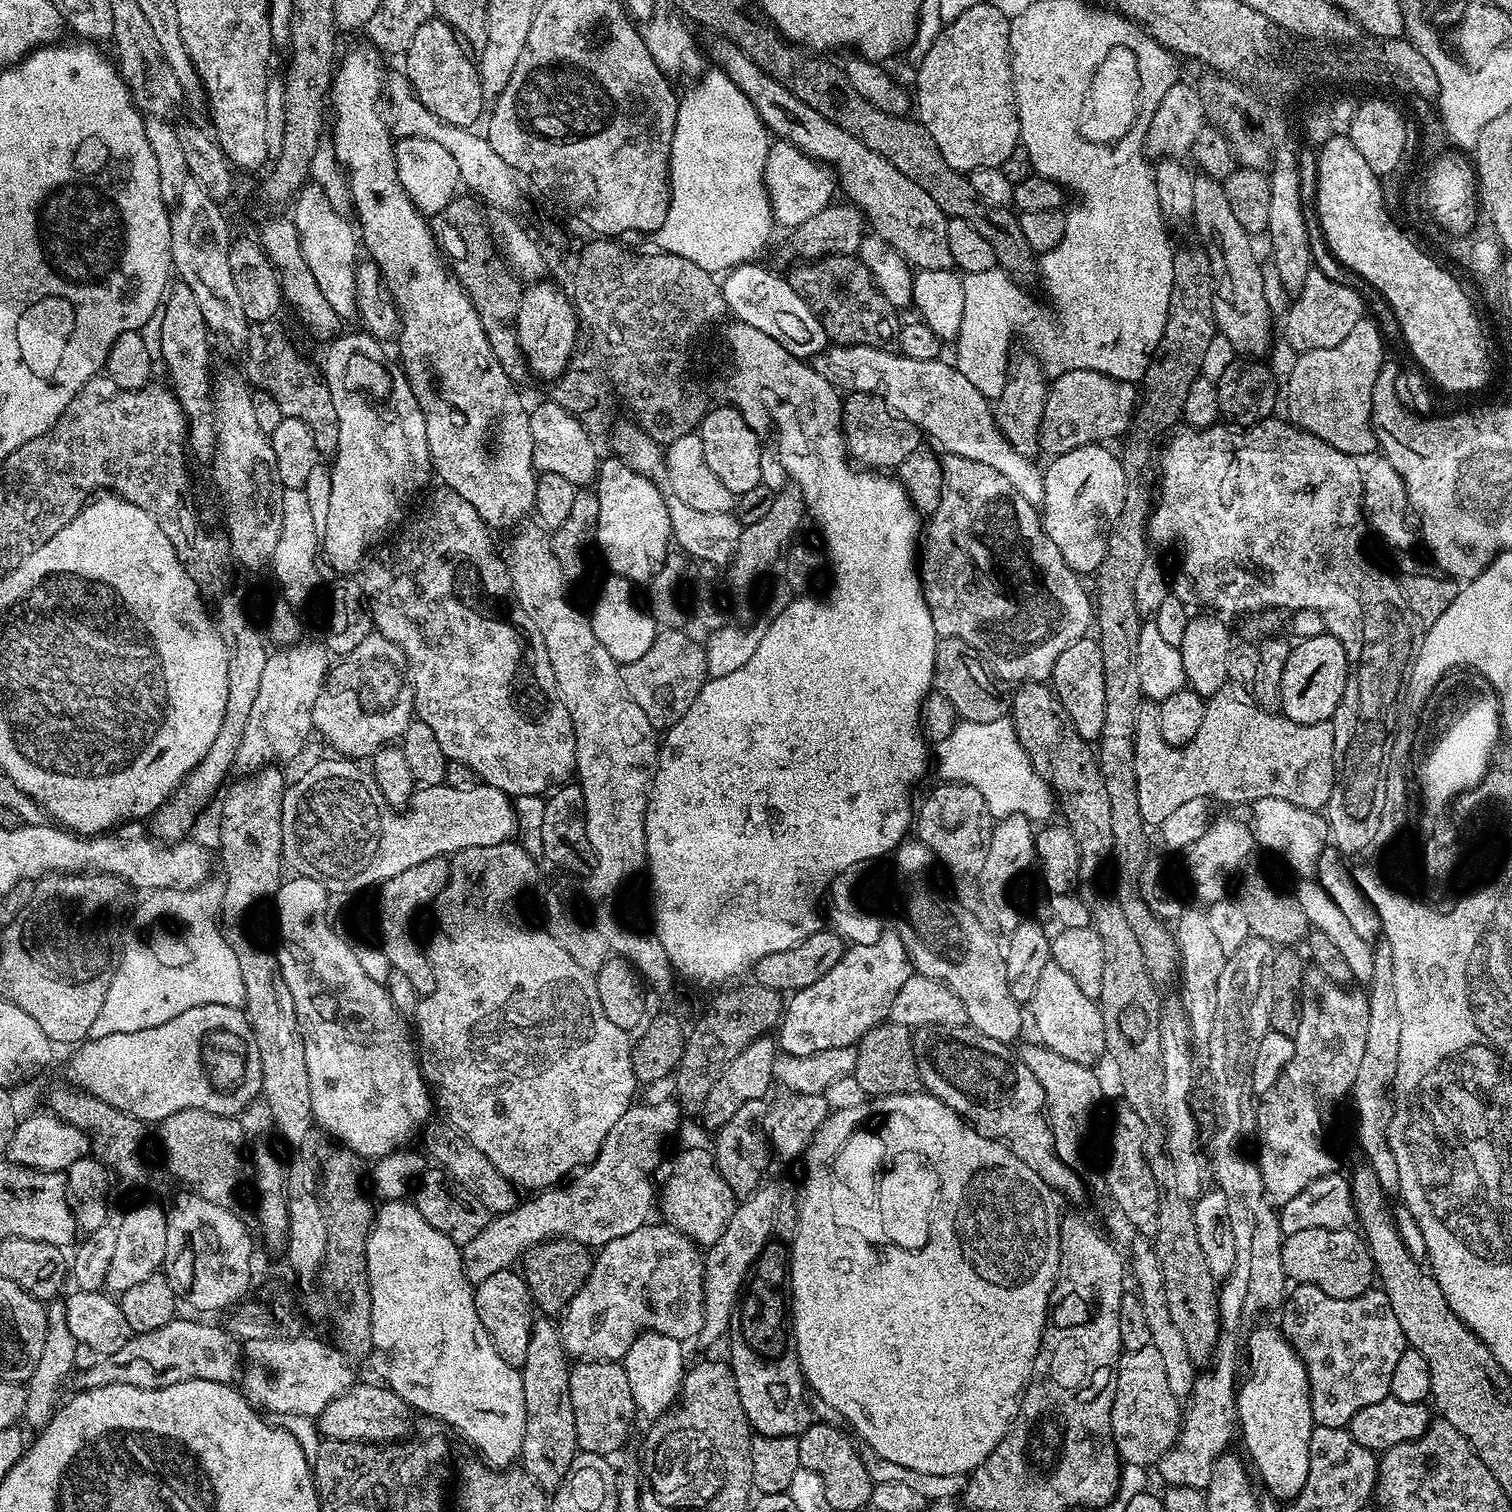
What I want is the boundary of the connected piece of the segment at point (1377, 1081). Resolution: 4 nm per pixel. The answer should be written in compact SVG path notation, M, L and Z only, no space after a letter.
M1380 942L1372 949L1372 978L1367 981L1368 1009L1370 1022L1366 1022L1366 1051L1362 1053L1362 1062L1358 1065L1358 1074L1354 1078L1350 1089L1350 1101L1356 1107L1356 1140L1364 1151L1367 1167L1371 1168L1374 1178L1382 1186L1382 1190L1389 1194L1399 1193L1400 1182L1398 1176L1398 1161L1394 1158L1394 1150L1390 1150L1388 1141L1388 1127L1392 1121L1392 1087L1394 1078L1398 1074L1398 1038L1402 1017L1398 1015L1398 1002L1394 999L1394 970L1392 969L1392 955L1387 942Z

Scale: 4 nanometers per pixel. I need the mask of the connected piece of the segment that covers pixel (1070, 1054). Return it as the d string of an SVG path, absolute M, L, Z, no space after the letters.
M1048 963L1046 970L1038 978L1038 986L1034 986L1034 994L1030 1001L1030 1024L1036 1027L1039 1043L1054 1050L1054 1054L1062 1054L1062 1058L1070 1058L1070 1062L1078 1062L1089 1066L1095 1065L1099 1056L1105 1055L1106 1034L1103 1033L1103 1020L1099 1003L1093 997L1082 994L1081 988L1074 983L1074 978L1062 970L1062 966Z

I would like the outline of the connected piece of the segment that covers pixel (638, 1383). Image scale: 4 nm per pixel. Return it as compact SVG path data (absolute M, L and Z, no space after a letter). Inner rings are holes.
M643 1331L636 1337L630 1350L626 1350L622 1363L630 1382L630 1394L636 1403L637 1413L644 1415L645 1412L648 1418L655 1418L664 1415L677 1403L684 1387L684 1348L681 1341L666 1334Z

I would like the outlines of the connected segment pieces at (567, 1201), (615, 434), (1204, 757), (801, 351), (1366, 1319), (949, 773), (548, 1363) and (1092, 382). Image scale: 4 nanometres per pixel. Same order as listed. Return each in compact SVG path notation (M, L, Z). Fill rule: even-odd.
M672 1098L657 1104L633 1103L632 1107L626 1110L626 1114L622 1114L622 1118L618 1118L614 1130L610 1130L610 1134L606 1134L600 1152L591 1164L583 1170L577 1171L567 1182L537 1191L533 1195L536 1196L533 1200L526 1202L524 1200L506 1213L493 1215L489 1219L486 1230L482 1230L482 1234L478 1234L478 1238L474 1238L462 1246L460 1257L466 1278L474 1286L486 1282L486 1278L491 1278L502 1270L512 1268L515 1265L515 1260L517 1263L528 1249L533 1248L535 1244L542 1243L543 1240L563 1238L589 1246L603 1246L614 1238L622 1238L622 1234L634 1234L634 1230L638 1230L638 1226L649 1223L654 1216L652 1171L659 1166L660 1155L664 1152L664 1143L667 1142L668 1135L679 1126L680 1116L682 1117L681 1105Z
M617 423L611 429L612 448L619 459L624 460L638 474L650 478L658 486L666 502L666 510L670 510L670 522L672 523L672 539L678 545L681 553L693 556L704 564L727 565L731 561L734 550L738 550L738 538L742 531L742 520L732 512L719 512L718 514L706 514L706 510L694 510L694 506L686 506L678 494L672 492L670 478L664 461L665 449L657 444L656 439L639 423Z
M1235 682L1223 684L1204 705L1204 717L1198 734L1186 746L1175 748L1162 738L1158 730L1158 707L1155 703L1141 703L1134 742L1134 765L1138 784L1138 801L1144 823L1158 826L1178 806L1199 796L1221 800L1224 804L1247 805L1262 798L1282 798L1311 812L1327 809L1336 781L1334 762L1334 730L1329 721L1299 724L1284 715L1267 712L1257 706L1249 689Z
M760 262L738 264L723 277L722 287L728 312L736 315L733 317L738 318L739 323L754 326L754 330L762 330L762 334L770 334L770 338L777 340L792 356L815 358L821 355L830 344L828 335L824 333L822 322L816 317L814 310L810 310L808 303L796 293L794 286L790 286L787 278L771 272L768 268L763 268L762 265L763 263Z
M1297 1284L1287 1293L1280 1314L1278 1327L1308 1371L1312 1419L1317 1425L1343 1428L1362 1406L1374 1406L1390 1395L1390 1378L1406 1341L1384 1291L1369 1290L1356 1298L1330 1298L1318 1286Z
M1011 717L992 722L957 721L954 730L935 743L934 758L934 768L942 776L940 778L946 782L973 786L985 799L993 817L1018 815L1033 822L1046 822L1053 817L1051 814L1056 810L1055 793L1034 770L1029 756L1018 741Z
M551 1319L533 1321L526 1362L521 1368L526 1397L526 1430L520 1460L524 1470L544 1491L554 1492L568 1473L570 1462L579 1451L579 1444L569 1394L570 1360L561 1342L559 1327L548 1320Z
M1075 368L1051 381L1040 423L1040 447L1049 457L1061 456L1078 446L1112 442L1132 427L1138 388L1131 380L1119 380L1094 370Z

